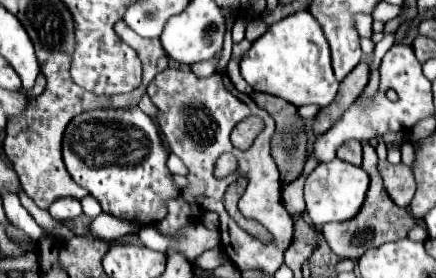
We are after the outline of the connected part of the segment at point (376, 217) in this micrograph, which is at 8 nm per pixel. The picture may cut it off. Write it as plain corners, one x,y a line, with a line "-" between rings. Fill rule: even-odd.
363,141
363,169
371,177
371,187
369,187
365,205
359,211
359,215
355,215
351,221
345,221
345,223
327,223
321,229
325,241
331,247
331,251
335,255
343,257
343,259
359,259
367,249
379,247
379,245
383,245
387,241
399,241
399,239
407,237
407,233
417,225
417,219
407,209
397,207
387,197
383,181
381,181
381,177
377,173
377,153
375,153
375,149
367,141

